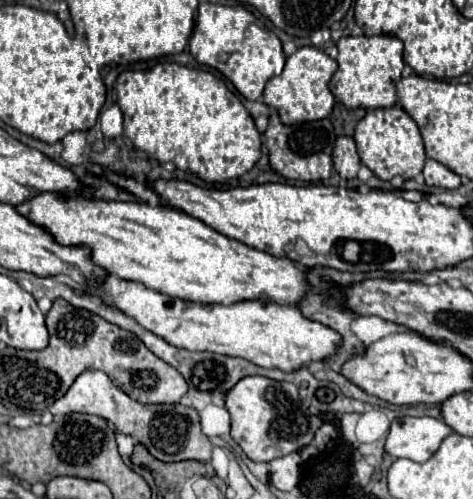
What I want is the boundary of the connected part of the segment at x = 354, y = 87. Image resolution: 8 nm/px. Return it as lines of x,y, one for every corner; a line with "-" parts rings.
376,35
376,37
342,37
338,43
338,71
330,79
332,95
342,101
348,109
358,107
392,107
396,103
396,81
402,75
404,59
402,49
404,43
392,35

